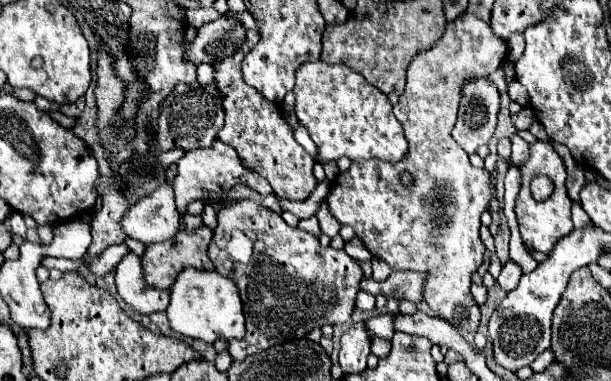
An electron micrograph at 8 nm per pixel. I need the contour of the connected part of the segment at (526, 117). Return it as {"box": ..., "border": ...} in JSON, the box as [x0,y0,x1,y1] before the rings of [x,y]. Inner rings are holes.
{"box":[512,107,534,131],"border":[[[526,107],[526,109],[522,109],[520,113],[512,115],[512,123],[516,125],[516,129],[518,129],[518,131],[520,131],[520,129],[530,129],[532,121],[534,121],[534,111],[530,111],[528,107]]]}

